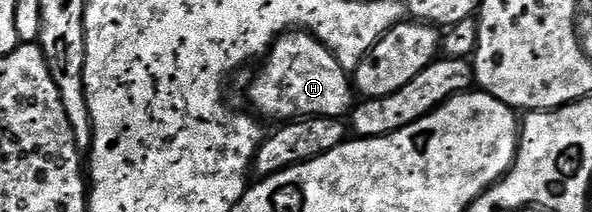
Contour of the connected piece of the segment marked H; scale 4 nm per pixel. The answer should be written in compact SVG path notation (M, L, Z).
M287 30L274 41L261 64L262 69L255 74L254 81L250 84L250 104L259 117L267 116L270 120L278 120L274 122L293 122L311 116L342 118L356 103L356 89L352 83L351 73L340 66L332 50L325 48L318 39L305 30Z

